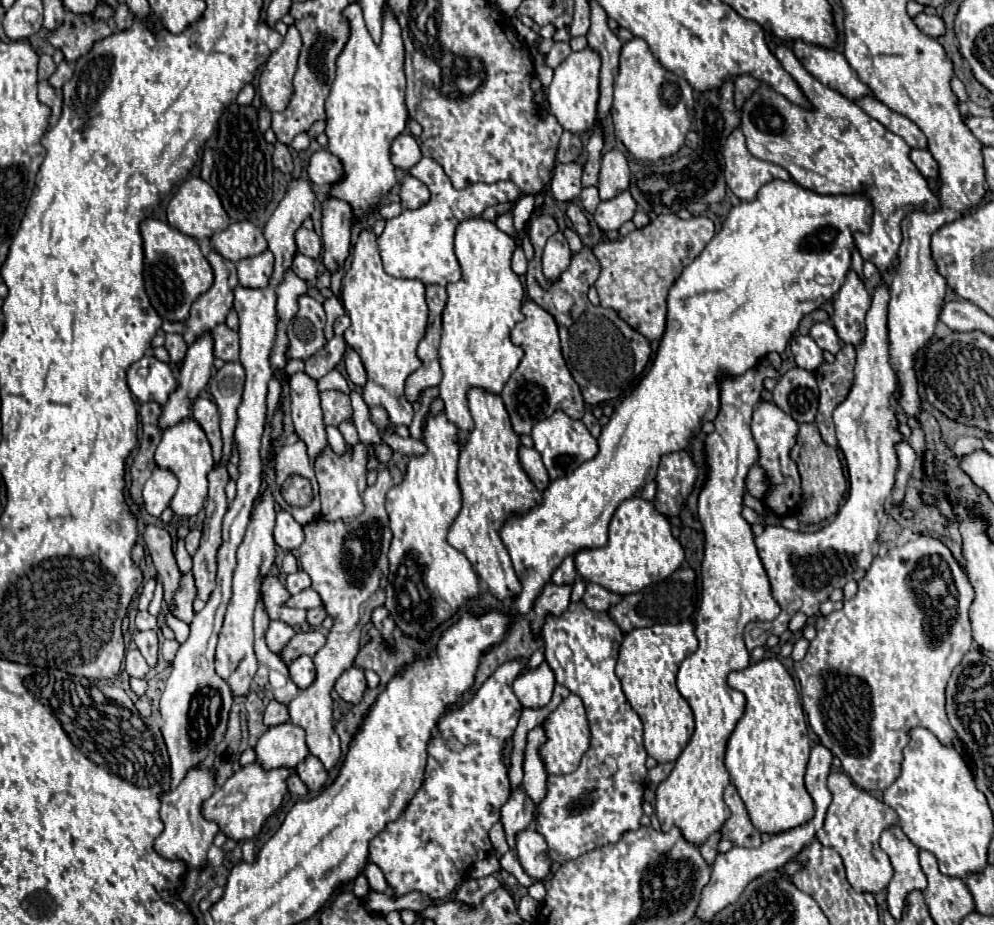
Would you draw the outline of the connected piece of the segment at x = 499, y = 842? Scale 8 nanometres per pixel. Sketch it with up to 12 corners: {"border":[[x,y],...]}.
{"border":[[497,822],[489,830],[495,856],[501,858],[509,846],[503,826]]}

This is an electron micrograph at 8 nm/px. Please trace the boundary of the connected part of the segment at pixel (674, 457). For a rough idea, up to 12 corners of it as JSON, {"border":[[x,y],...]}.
{"border":[[687,452],[663,454],[653,504],[677,516],[697,468]]}

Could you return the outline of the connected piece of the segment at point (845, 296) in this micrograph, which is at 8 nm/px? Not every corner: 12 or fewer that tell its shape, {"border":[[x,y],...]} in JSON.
{"border":[[853,270],[833,302],[833,326],[855,348],[871,296]]}

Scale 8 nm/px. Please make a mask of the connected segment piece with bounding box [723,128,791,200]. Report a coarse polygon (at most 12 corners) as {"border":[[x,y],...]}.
{"border":[[739,128],[727,136],[727,186],[753,200],[771,180],[791,180],[781,166],[755,158]]}

